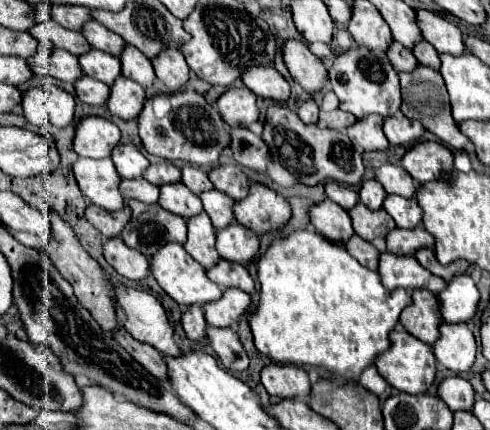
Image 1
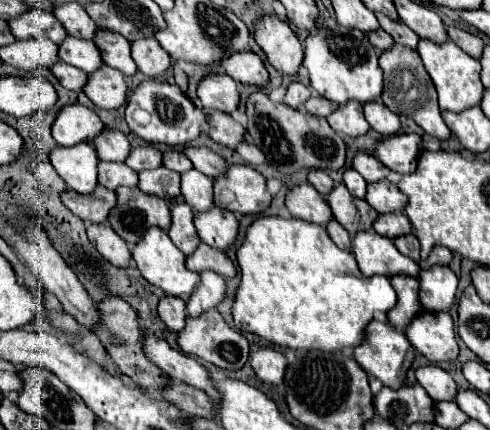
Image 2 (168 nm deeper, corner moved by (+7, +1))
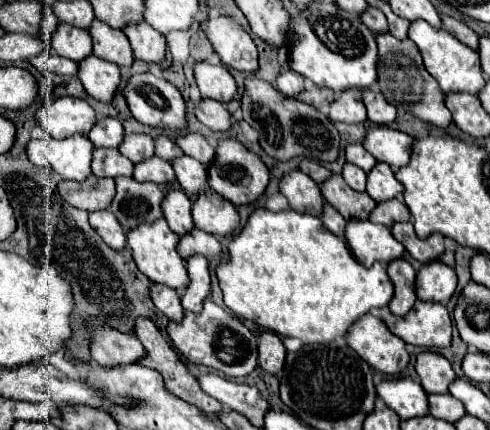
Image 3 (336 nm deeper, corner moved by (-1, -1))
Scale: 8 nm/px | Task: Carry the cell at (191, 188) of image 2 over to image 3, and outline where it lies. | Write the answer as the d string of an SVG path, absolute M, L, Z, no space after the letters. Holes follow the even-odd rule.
M180 156L180 160L172 160L172 168L176 172L176 180L190 196L198 196L204 192L206 184L206 166L194 160L192 156Z

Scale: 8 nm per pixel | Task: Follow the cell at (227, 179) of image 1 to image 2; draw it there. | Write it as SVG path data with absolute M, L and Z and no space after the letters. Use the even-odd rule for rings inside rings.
M188 146L184 150L184 154L190 158L190 162L194 164L196 170L200 170L202 174L206 174L212 180L216 180L218 176L224 176L226 170L228 170L228 162L222 156L218 156L216 152L208 150L208 148Z

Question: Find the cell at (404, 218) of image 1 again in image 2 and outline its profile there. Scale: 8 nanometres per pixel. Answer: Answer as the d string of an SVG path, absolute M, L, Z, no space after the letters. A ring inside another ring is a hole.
M382 180L376 184L368 184L366 202L380 214L390 214L390 212L402 212L408 200L404 194L400 194L394 182Z

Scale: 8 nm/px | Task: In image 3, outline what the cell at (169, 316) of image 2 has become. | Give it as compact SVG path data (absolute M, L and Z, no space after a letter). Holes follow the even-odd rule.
M150 284L150 298L154 306L164 312L170 320L180 320L184 316L184 308L180 304L180 296L176 290L160 284Z

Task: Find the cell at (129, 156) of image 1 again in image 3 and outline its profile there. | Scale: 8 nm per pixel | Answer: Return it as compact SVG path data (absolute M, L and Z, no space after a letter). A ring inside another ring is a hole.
M106 116L102 120L96 120L92 130L88 132L88 138L96 148L118 148L124 138L124 128L116 118Z

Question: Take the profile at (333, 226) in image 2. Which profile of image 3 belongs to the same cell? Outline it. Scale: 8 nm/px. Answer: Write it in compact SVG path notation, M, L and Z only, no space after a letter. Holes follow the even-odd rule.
M324 202L324 210L322 210L322 222L324 226L334 232L336 236L344 238L344 226L346 226L346 220L340 216L340 212L336 208L332 208L328 202Z

